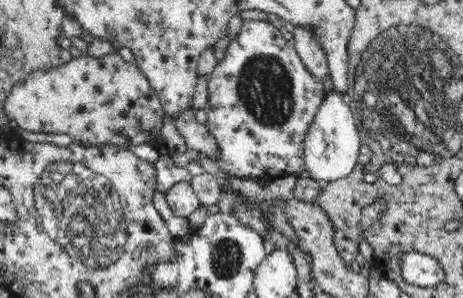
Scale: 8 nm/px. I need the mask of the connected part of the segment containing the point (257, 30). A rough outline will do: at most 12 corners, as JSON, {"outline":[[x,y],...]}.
{"outline":[[269,20],[208,75],[204,124],[237,179],[306,171],[323,84]]}

